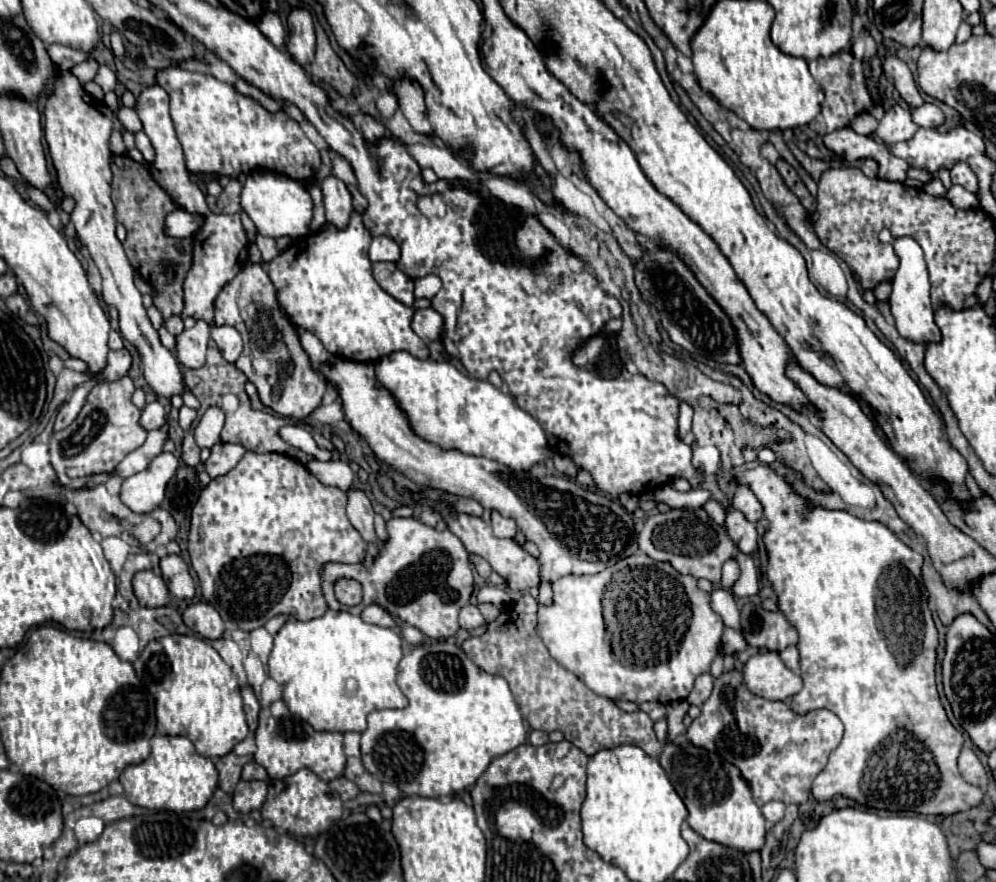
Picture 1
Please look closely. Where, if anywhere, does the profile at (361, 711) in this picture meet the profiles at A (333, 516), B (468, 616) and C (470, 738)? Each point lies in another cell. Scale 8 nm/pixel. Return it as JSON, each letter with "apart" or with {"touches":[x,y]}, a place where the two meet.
{"A":{"touches":[311,618]},"B":"apart","C":{"touches":[387,708]}}

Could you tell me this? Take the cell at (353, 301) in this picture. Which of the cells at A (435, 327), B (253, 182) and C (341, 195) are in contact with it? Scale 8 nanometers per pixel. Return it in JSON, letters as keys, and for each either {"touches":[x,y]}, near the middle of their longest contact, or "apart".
{"A":{"touches":[413,330]},"B":{"touches":[300,236]},"C":{"touches":[345,225]}}

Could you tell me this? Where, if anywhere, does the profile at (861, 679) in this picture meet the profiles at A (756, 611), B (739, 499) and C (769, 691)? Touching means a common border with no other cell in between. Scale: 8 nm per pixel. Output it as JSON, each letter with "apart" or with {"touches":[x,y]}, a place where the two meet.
{"A":{"touches":[791,624]},"B":{"touches":[756,495]},"C":{"touches":[801,687]}}

